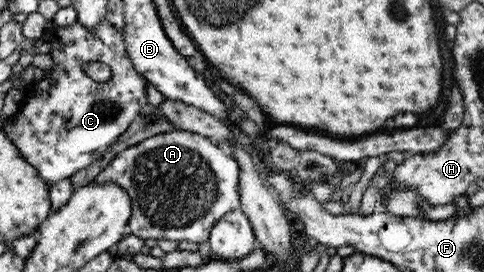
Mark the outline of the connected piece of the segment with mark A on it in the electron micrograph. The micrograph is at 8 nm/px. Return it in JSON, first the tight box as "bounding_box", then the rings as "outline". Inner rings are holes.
{"bounding_box":[96,128,240,244],"outline":[[[178,128],[150,136],[117,154],[100,174],[96,183],[116,183],[124,188],[132,202],[132,216],[128,220],[130,235],[142,239],[190,240],[202,244],[210,238],[210,230],[224,214],[240,209],[240,165],[208,138]]]}

